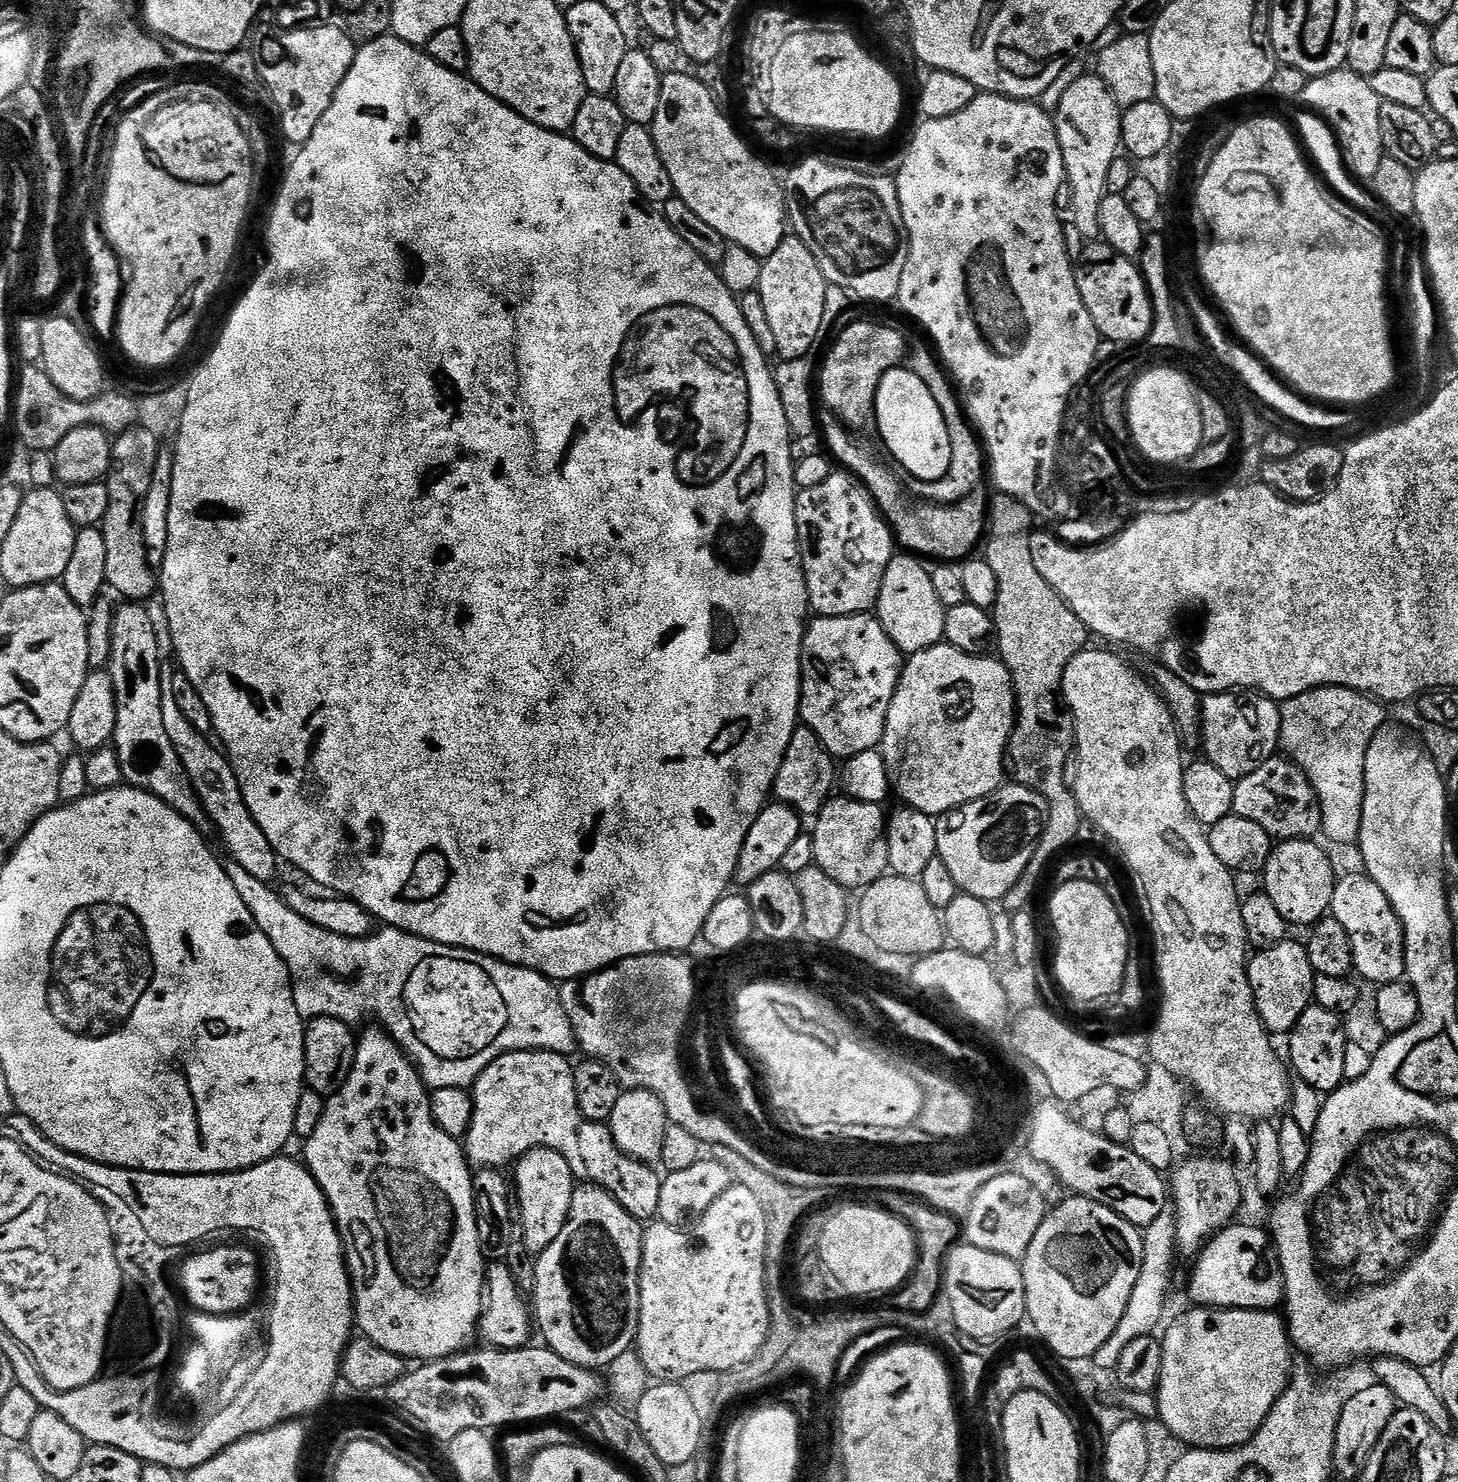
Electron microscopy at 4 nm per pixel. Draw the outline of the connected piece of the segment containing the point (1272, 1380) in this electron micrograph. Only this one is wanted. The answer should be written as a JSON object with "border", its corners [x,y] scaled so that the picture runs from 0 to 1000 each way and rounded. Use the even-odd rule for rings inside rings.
{"border":[[[822,881],[816,882],[816,885],[812,885],[801,896],[801,899],[797,901],[798,910],[797,911],[797,927],[796,928],[796,936],[793,937],[791,941],[795,950],[795,959],[798,960],[816,978],[830,977],[832,978],[847,978],[850,977],[868,960],[874,946],[879,943],[882,938],[883,932],[886,930],[888,922],[888,910],[886,906],[883,903],[883,897],[880,890],[875,889],[874,885],[872,885],[858,885],[851,883],[824,883]]]}

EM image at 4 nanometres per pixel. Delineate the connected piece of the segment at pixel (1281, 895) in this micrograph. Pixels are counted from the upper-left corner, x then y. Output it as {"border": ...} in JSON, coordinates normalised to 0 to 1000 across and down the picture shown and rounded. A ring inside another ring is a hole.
{"border":[[[902,566],[881,567],[876,569],[873,572],[871,579],[868,582],[866,589],[866,593],[867,593],[866,601],[872,607],[874,611],[877,611],[877,614],[879,616],[879,619],[882,619],[884,624],[886,625],[889,625],[889,623],[902,625],[909,618],[912,617],[914,612],[918,588],[914,586],[913,579],[903,569]]]}

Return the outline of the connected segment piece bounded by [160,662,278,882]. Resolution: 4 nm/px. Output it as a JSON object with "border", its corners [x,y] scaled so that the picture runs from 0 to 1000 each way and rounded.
{"border":[[[115,447],[110,447],[110,454],[111,455],[111,484],[114,487],[114,495],[117,495],[117,501],[119,501],[119,506],[122,506],[122,511],[125,511],[125,517],[128,517],[128,522],[130,522],[133,533],[144,552],[147,555],[150,566],[154,566],[156,572],[156,578],[169,590],[174,590],[178,594],[189,594],[189,583],[191,578],[189,574],[185,571],[182,563],[174,555],[169,541],[166,538],[166,533],[163,530],[163,525],[159,519],[159,515],[156,509],[147,501],[143,500],[143,497],[139,494],[133,493],[128,484],[125,482],[122,474],[119,474],[119,455],[121,451],[115,449]]]}

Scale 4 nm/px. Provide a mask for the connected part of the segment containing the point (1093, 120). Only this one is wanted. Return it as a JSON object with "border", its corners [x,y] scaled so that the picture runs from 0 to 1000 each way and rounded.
{"border":[[[744,50],[729,64],[723,76],[724,92],[728,99],[730,114],[752,113],[757,115],[764,109],[770,100],[768,93],[768,79],[770,74],[767,69],[761,63],[759,55],[754,50]]]}

